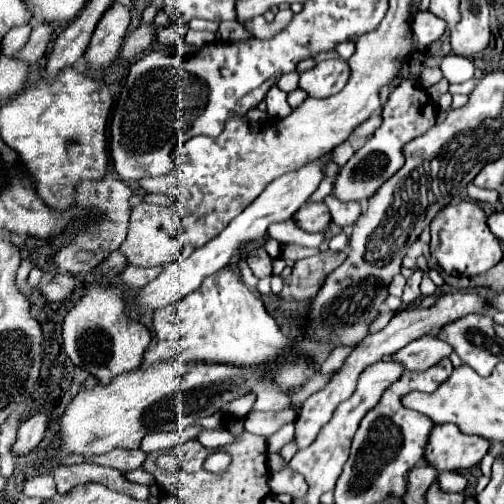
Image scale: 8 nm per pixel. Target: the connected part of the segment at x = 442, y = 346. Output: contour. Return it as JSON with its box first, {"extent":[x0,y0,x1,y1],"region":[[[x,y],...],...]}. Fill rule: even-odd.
{"extent":[393,335,453,371],"region":[[[427,335],[425,339],[417,339],[415,343],[405,345],[393,355],[393,359],[407,371],[425,371],[443,357],[449,357],[451,351],[453,349],[447,343],[441,343],[441,339],[437,339],[435,335]]]}

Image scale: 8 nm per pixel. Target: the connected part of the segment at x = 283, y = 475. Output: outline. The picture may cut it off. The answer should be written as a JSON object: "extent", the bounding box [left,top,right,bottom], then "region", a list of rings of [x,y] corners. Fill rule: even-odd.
{"extent":[269,469,307,497],"region":[[[281,469],[271,473],[269,477],[269,489],[271,493],[289,493],[291,497],[303,497],[307,493],[307,481],[293,469]]]}

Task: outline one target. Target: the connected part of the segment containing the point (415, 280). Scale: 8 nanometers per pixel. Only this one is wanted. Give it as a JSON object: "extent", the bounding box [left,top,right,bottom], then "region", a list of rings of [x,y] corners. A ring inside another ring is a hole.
{"extent":[403,267,423,305],"region":[[[415,267],[413,269],[413,275],[407,279],[407,285],[405,285],[405,291],[403,291],[403,303],[411,305],[415,303],[419,297],[421,297],[421,291],[419,291],[419,283],[421,283],[421,275],[423,275],[423,269]]]}

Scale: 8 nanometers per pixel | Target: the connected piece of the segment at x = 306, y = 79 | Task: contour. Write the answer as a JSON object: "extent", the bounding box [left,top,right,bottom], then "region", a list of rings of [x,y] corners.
{"extent":[299,57,349,97],"region":[[[341,57],[321,61],[313,69],[301,73],[299,87],[309,93],[309,97],[329,97],[341,87],[345,87],[349,79],[349,63]]]}

